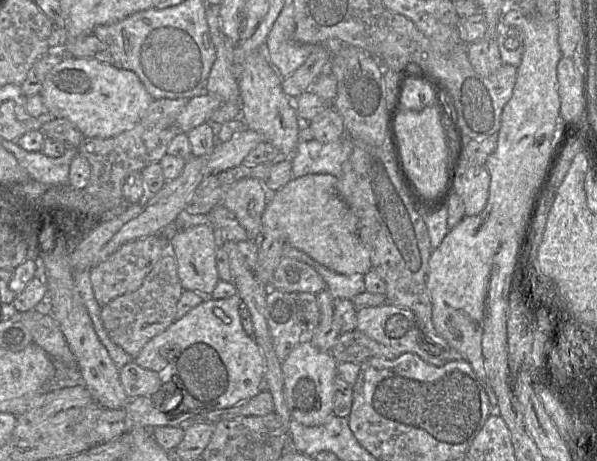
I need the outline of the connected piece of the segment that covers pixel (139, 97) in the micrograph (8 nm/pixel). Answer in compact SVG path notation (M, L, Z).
M70 58L45 76L40 92L43 103L57 118L71 121L89 138L107 139L130 130L142 118L154 100L132 71L94 58Z

